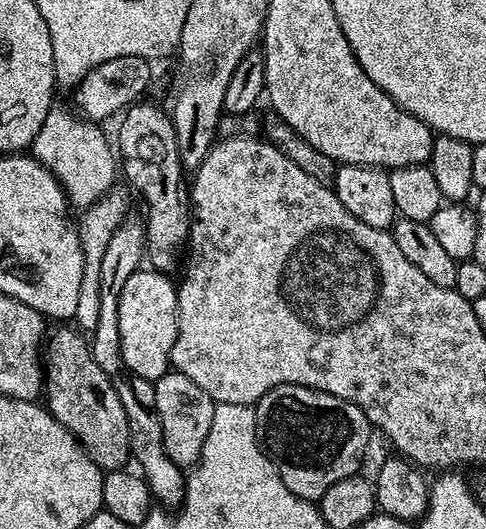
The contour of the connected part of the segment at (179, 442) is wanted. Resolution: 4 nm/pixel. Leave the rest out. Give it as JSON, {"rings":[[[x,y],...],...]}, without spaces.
{"rings":[[[169,369],[161,379],[155,380],[154,398],[158,405],[158,417],[162,421],[162,441],[166,445],[166,453],[170,461],[174,461],[181,469],[191,469],[196,466],[202,453],[202,445],[206,445],[206,433],[210,433],[210,425],[214,421],[214,409],[217,403],[212,400],[206,389],[201,389],[190,381],[180,371]]]}

